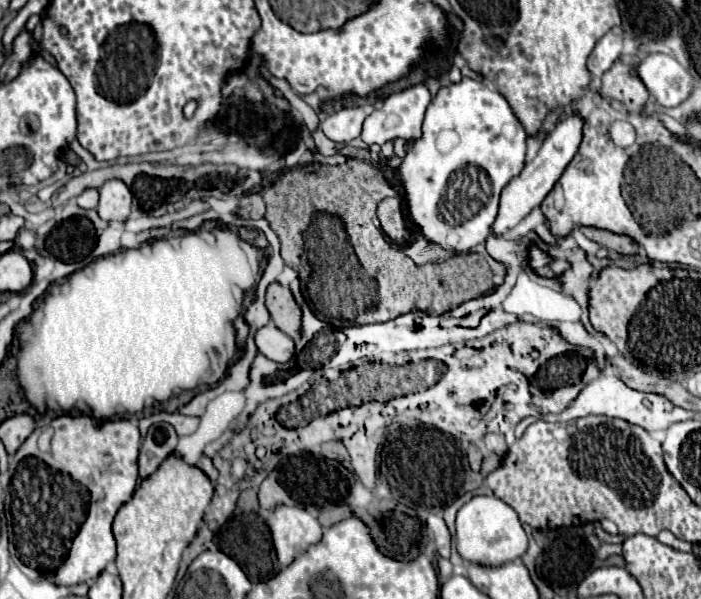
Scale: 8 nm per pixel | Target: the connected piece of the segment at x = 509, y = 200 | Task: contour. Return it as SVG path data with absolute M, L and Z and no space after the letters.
M569 115L561 123L557 123L555 129L549 133L549 137L543 141L537 157L533 161L529 161L523 167L523 171L515 179L511 179L511 183L507 183L507 187L503 189L501 199L499 199L499 215L493 223L493 233L495 235L507 233L523 217L527 217L535 207L541 205L541 201L553 189L553 185L557 183L557 179L561 177L561 173L565 171L569 161L575 157L575 153L579 149L579 143L581 143L581 127L583 127L583 119L579 115Z

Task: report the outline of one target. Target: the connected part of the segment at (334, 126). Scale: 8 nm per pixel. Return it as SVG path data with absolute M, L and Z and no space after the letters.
M361 107L341 109L341 111L333 113L333 115L329 115L327 119L323 119L321 129L331 141L335 141L339 145L345 145L345 143L353 141L355 137L359 137L365 117L367 115L365 115L365 111Z

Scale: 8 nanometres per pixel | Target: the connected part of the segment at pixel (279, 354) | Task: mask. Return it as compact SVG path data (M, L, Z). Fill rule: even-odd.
M273 323L259 329L255 335L255 343L259 351L277 363L289 363L295 357L295 343L289 335L279 331Z

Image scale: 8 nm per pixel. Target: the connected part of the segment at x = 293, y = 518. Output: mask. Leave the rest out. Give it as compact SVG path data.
M281 505L269 515L269 529L281 567L287 567L297 553L305 553L323 537L319 521L299 507Z

